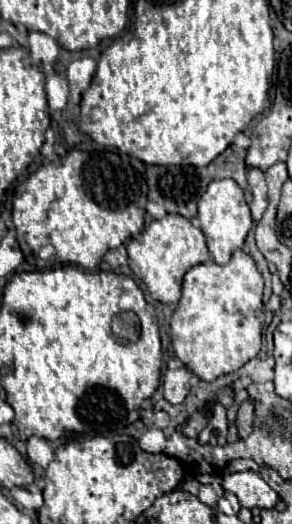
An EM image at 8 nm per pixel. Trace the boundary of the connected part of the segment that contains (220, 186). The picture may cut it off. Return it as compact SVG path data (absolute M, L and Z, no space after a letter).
M231 178L215 180L215 182L209 184L209 188L205 190L205 194L199 198L197 206L199 206L197 216L199 216L199 222L201 222L201 230L205 234L207 248L211 252L213 260L217 264L227 264L231 260L233 250L243 248L245 236L247 236L247 232L253 226L253 218L251 218L251 212L249 212L247 202L245 202L243 190Z

